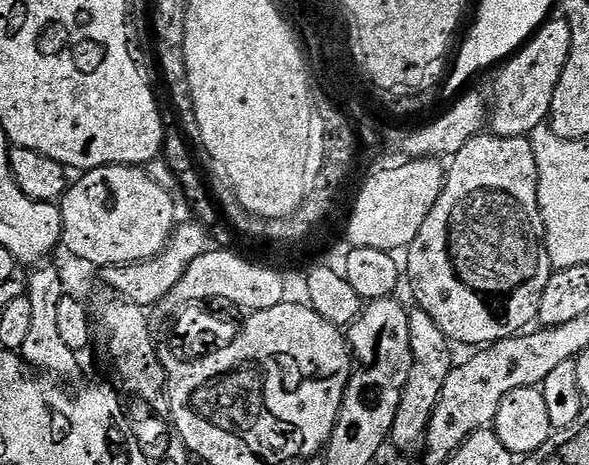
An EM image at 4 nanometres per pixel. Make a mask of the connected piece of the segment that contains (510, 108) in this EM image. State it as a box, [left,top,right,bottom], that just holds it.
[488,16,572,137]

